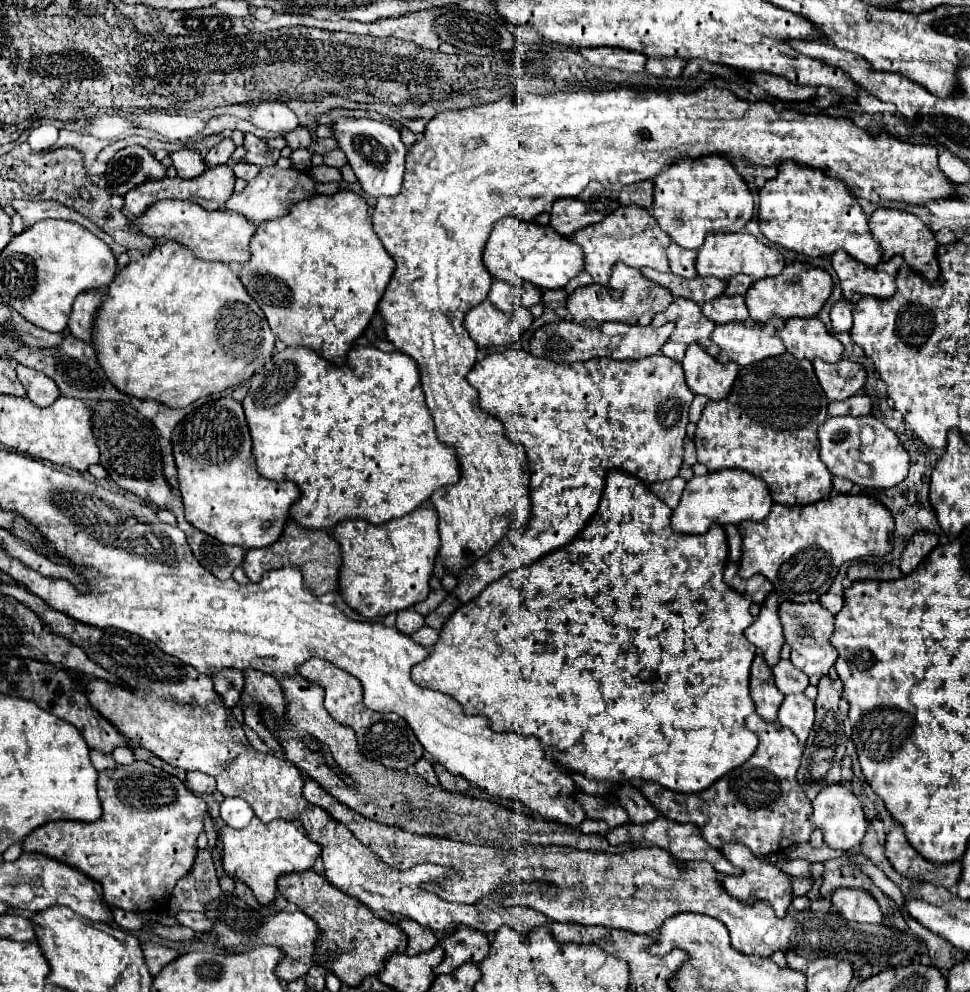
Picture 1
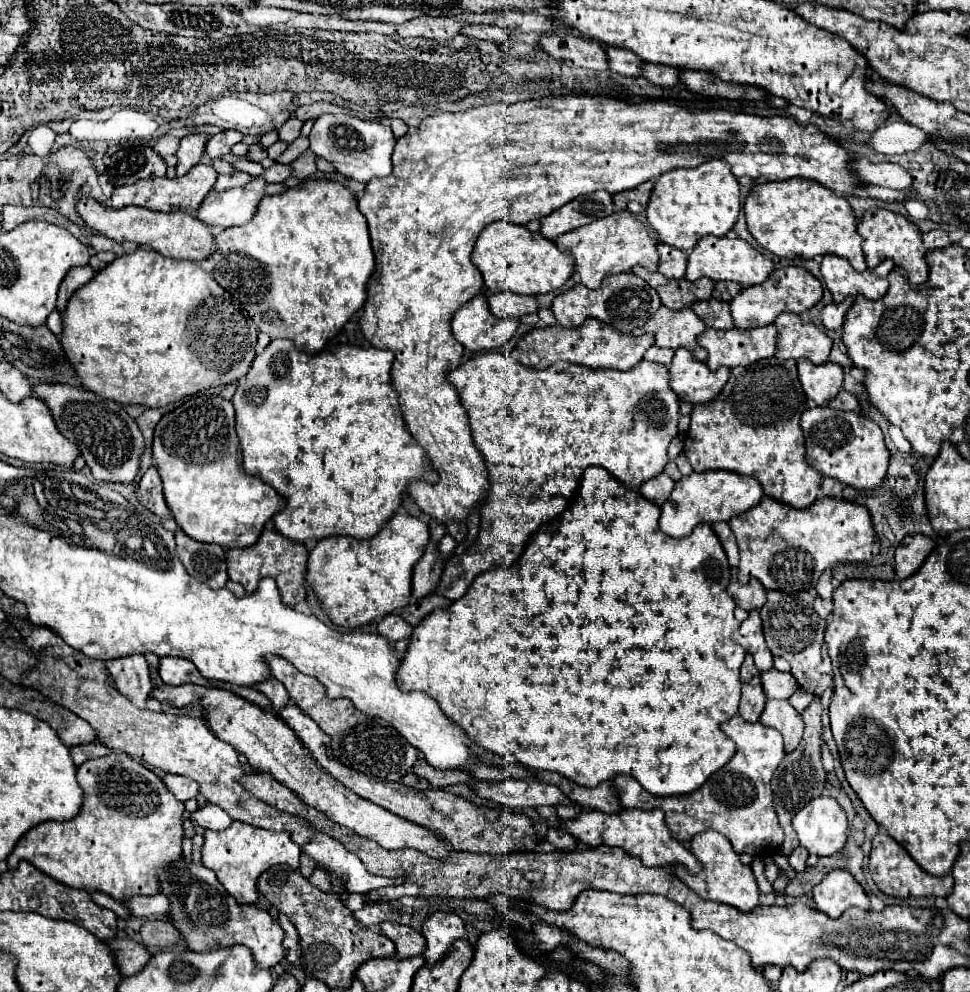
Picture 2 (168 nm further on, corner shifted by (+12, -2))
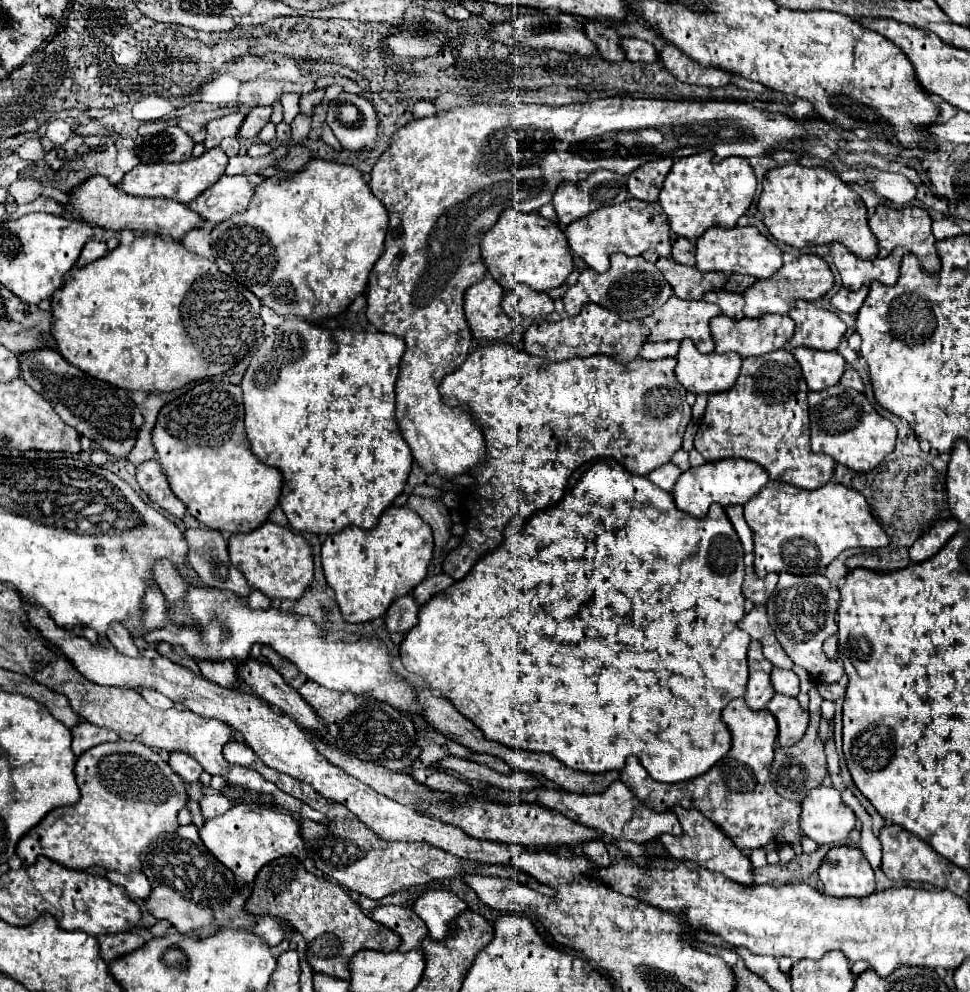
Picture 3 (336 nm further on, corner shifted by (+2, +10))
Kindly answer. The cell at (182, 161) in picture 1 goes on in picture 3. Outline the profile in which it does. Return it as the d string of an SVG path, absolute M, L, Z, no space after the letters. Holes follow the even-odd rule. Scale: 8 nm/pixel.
M235 112L235 114L229 114L229 116L223 116L223 118L207 122L207 126L205 126L207 136L205 136L205 142L203 142L205 150L219 146L219 142L223 138L227 138L227 136L235 136L237 134L237 126L241 124L241 118L245 118L245 116Z

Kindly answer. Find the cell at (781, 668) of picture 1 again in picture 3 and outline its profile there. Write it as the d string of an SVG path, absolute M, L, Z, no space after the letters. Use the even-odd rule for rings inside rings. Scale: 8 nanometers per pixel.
M773 668L771 682L775 686L775 692L779 692L779 694L787 694L787 696L797 696L799 694L799 678L793 670Z

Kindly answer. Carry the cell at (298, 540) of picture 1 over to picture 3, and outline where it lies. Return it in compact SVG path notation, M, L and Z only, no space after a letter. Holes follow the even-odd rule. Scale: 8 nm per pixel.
M265 522L249 534L233 534L229 538L231 564L243 572L249 586L261 590L269 598L299 600L313 580L311 546L299 534L293 534L287 526Z

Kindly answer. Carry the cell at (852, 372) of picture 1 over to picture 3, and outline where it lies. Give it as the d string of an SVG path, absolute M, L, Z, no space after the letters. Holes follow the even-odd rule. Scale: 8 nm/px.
M801 346L791 348L791 354L799 360L809 390L825 390L829 386L835 386L845 372L845 358L835 350L821 352Z

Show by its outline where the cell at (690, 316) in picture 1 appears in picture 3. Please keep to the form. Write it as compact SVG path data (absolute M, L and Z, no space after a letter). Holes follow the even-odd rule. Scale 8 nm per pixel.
M671 296L669 302L661 310L655 310L651 316L643 318L641 322L651 330L649 342L667 342L667 340L679 340L681 342L685 338L691 338L699 352L709 354L715 350L715 340L711 336L709 322L711 322L711 318L715 318L719 314L721 314L721 308L717 308L715 304L709 304L703 300L689 302L689 300L681 300L677 296Z

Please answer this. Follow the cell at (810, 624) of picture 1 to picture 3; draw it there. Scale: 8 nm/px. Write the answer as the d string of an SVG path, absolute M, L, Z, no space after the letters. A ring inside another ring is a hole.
M781 572L779 582L767 602L769 624L779 644L795 664L803 666L811 674L811 678L817 684L839 682L841 676L845 674L843 662L831 660L823 650L825 640L837 634L837 622L835 622L837 602L829 596L829 590L831 590L831 584L823 574L793 576L793 574Z

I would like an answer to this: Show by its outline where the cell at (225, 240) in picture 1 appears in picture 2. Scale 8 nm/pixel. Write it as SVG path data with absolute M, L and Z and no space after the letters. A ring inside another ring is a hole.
M83 198L77 204L77 212L83 218L83 222L89 228L93 228L95 232L99 232L115 242L131 240L131 242L137 242L139 246L149 246L167 258L199 262L199 260L209 258L211 252L215 250L213 230L191 214L183 214L183 212L163 214L163 212L151 212L141 206L127 206L123 210L115 210L111 206L103 206L101 202L97 202L93 198Z

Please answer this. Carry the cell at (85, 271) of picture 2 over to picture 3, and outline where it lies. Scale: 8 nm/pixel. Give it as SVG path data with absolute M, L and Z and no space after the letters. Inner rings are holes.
M89 240L89 242L85 244L85 248L83 248L83 252L81 252L81 256L79 256L75 268L83 268L83 266L87 266L87 264L99 260L99 258L105 256L105 254L107 254L107 246L105 246L105 242Z

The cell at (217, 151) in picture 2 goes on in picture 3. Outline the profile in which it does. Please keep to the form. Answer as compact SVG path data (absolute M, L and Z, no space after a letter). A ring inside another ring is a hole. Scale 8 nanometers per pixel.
M259 106L259 108L253 108L243 124L239 126L239 132L237 132L237 138L255 138L259 134L259 130L269 122L269 116L271 116L271 108L267 106Z

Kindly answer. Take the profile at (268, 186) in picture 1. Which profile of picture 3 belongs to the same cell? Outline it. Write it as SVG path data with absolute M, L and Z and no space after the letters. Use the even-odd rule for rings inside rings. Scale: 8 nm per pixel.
M221 176L205 194L199 194L189 208L215 224L229 220L233 214L245 212L249 200L255 194L255 186L247 176Z

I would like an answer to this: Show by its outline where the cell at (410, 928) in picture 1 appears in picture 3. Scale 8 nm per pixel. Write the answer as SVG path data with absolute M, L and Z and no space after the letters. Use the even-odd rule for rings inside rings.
M377 906L371 910L371 918L401 936L399 952L421 948L421 942L429 934L425 922L405 906Z

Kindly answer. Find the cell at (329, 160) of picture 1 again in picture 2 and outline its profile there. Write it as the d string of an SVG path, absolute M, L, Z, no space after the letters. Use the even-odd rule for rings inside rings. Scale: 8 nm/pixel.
M305 150L297 160L291 162L291 168L293 168L293 174L291 176L299 178L299 180L309 178L317 170L317 166L315 166L315 154L311 150Z

